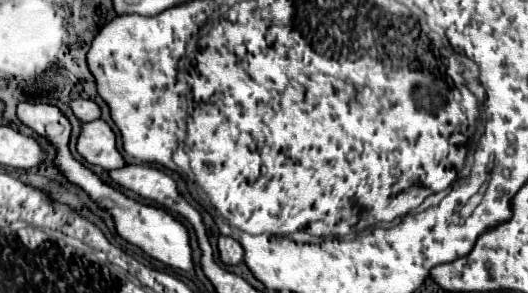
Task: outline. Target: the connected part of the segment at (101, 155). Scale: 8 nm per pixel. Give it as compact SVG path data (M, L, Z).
M96 119L90 123L82 123L80 137L76 141L76 151L90 163L98 165L106 171L124 167L124 159L114 147L114 133L106 125L106 121Z

